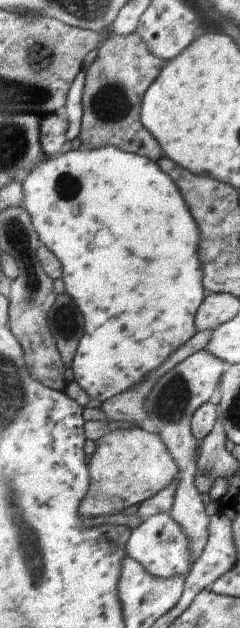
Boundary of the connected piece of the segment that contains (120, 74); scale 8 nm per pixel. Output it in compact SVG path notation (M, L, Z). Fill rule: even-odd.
M135 31L122 36L111 34L97 49L97 57L87 69L83 89L83 110L80 125L81 149L99 149L113 146L121 151L144 155L151 161L164 156L162 146L143 127L140 111L144 93L167 65L147 49L141 36Z

